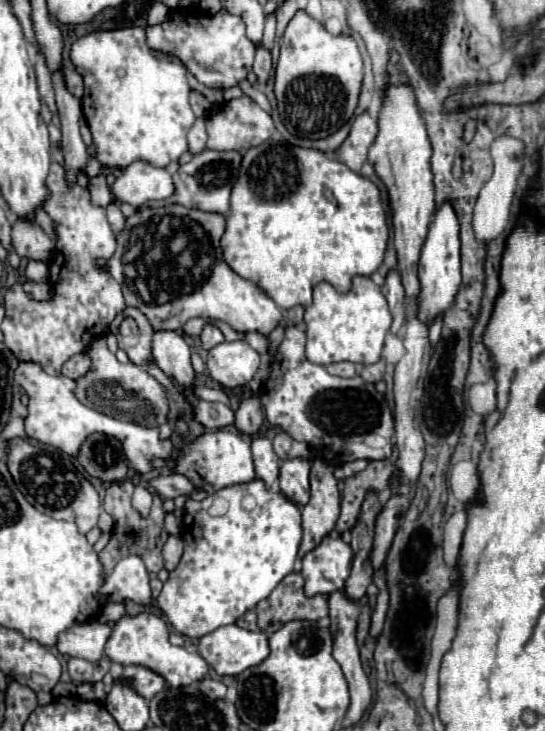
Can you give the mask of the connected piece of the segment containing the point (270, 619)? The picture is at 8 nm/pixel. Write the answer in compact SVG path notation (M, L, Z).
M298 574L286 576L268 598L256 604L258 628L266 634L274 634L286 622L292 620L320 620L328 616L328 600L318 594L308 598L304 594L304 578Z

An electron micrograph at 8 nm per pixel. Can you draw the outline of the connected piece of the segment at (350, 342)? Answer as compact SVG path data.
M356 276L352 290L348 294L336 292L328 282L314 286L314 302L306 308L306 358L314 364L332 362L354 362L354 364L374 364L380 360L384 336L392 324L388 302L380 288L364 276Z

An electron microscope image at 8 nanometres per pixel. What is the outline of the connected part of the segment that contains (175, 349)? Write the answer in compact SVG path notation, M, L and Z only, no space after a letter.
M156 330L152 336L152 356L166 376L174 380L176 390L192 386L194 370L190 364L190 346L180 332Z

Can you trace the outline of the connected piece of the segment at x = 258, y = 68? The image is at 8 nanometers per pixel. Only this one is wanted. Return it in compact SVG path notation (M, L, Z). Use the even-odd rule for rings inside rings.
M258 46L258 50L256 50L256 60L254 60L254 74L258 76L260 82L266 82L270 70L272 70L270 52L268 52L264 46Z

